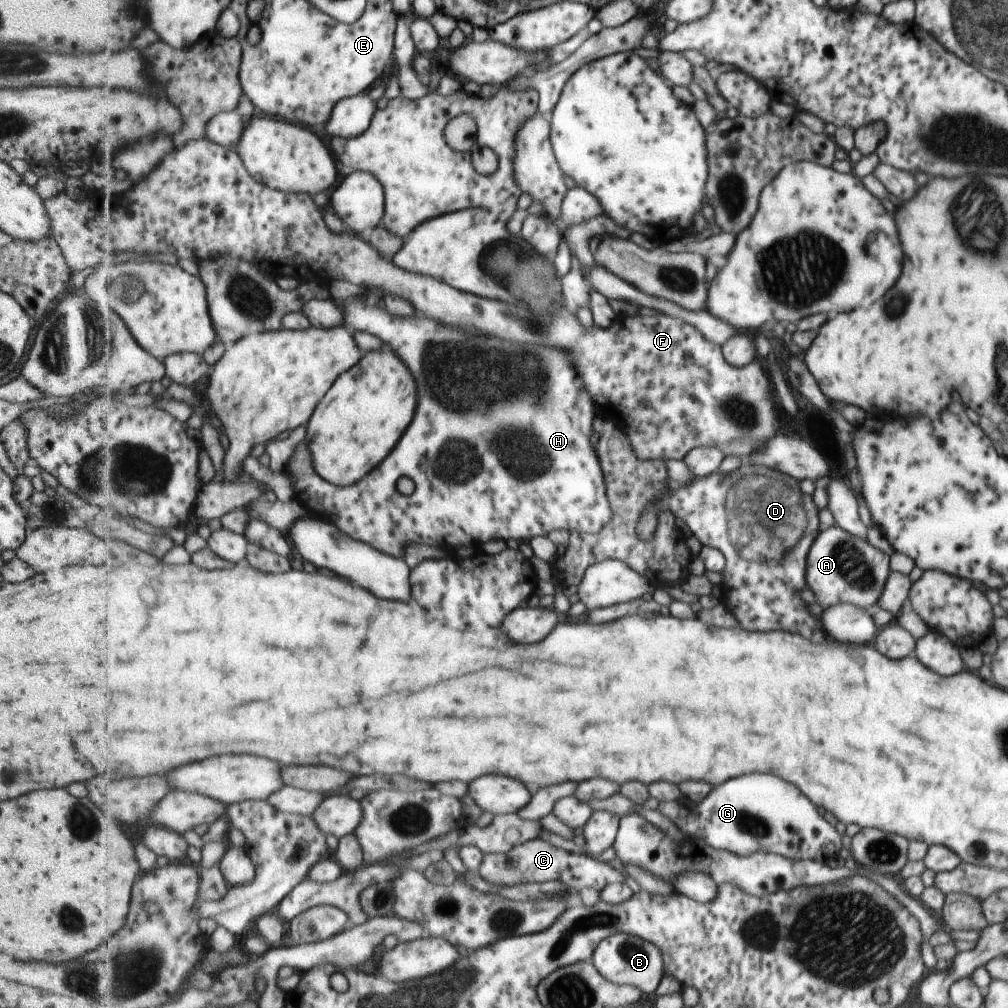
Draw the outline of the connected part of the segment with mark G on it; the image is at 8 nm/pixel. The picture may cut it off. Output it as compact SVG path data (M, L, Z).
M751 774L751 778L735 778L735 782L725 782L711 792L711 798L705 798L699 804L689 804L685 800L660 803L659 812L668 817L689 839L703 837L716 849L730 850L735 854L753 854L755 850L775 852L783 858L795 860L807 859L827 863L841 848L841 838L831 824L827 824L815 806L791 784L775 778L771 774Z

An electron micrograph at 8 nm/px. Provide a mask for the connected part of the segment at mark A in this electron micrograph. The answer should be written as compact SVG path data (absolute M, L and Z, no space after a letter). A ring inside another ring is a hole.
M833 524L814 536L806 554L805 579L815 601L822 609L836 604L852 604L867 611L867 608L882 594L883 582L889 574L889 558L867 543L865 538L856 537Z

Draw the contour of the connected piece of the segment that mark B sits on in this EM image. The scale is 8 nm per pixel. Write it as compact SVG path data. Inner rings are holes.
M615 933L605 937L592 953L591 960L598 971L611 982L636 986L645 994L658 993L657 986L661 984L661 978L666 973L661 949L655 943L627 933Z

